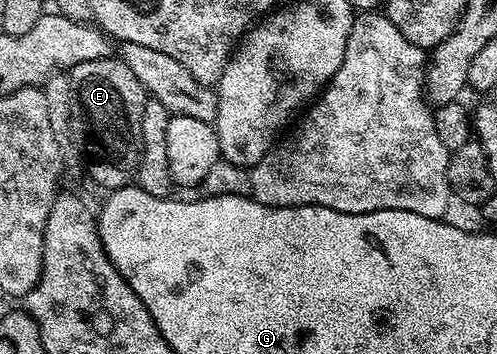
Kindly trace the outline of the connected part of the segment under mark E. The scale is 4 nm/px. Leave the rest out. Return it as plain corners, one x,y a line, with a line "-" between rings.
118,57
82,61
67,72
72,94
73,120
71,130
80,134
80,155
84,158
84,171
100,187
115,189
127,187
137,178
140,170
140,138
142,137
142,109
146,92
138,77
130,73
127,63

